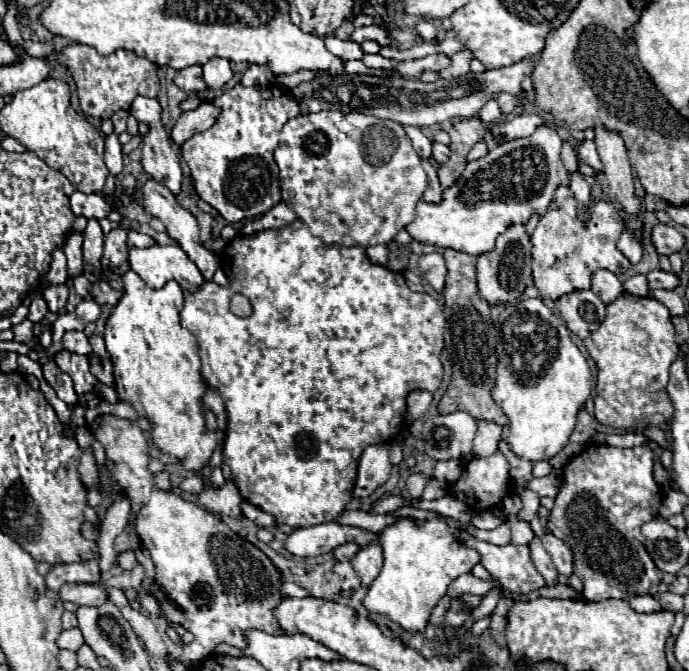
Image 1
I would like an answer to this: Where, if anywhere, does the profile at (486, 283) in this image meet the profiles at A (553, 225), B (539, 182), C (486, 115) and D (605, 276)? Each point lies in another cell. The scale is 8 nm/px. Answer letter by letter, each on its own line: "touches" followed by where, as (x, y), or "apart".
A: touches (531, 258)
B: touches (498, 236)
C: apart
D: apart

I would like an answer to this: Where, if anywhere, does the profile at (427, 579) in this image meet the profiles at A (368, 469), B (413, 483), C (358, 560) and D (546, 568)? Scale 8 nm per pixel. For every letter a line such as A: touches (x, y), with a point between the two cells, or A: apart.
A: apart
B: apart
C: touches (381, 564)
D: apart

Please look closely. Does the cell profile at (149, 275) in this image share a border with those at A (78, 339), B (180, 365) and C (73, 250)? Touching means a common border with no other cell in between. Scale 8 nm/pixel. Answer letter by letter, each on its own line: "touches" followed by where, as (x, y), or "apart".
A: apart
B: touches (156, 288)
C: apart

